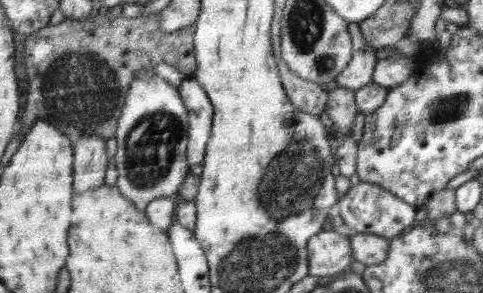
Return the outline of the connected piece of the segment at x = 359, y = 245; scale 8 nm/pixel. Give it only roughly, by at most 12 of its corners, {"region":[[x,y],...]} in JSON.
{"region":[[353,233],[352,258],[378,265],[388,256],[389,240]]}

